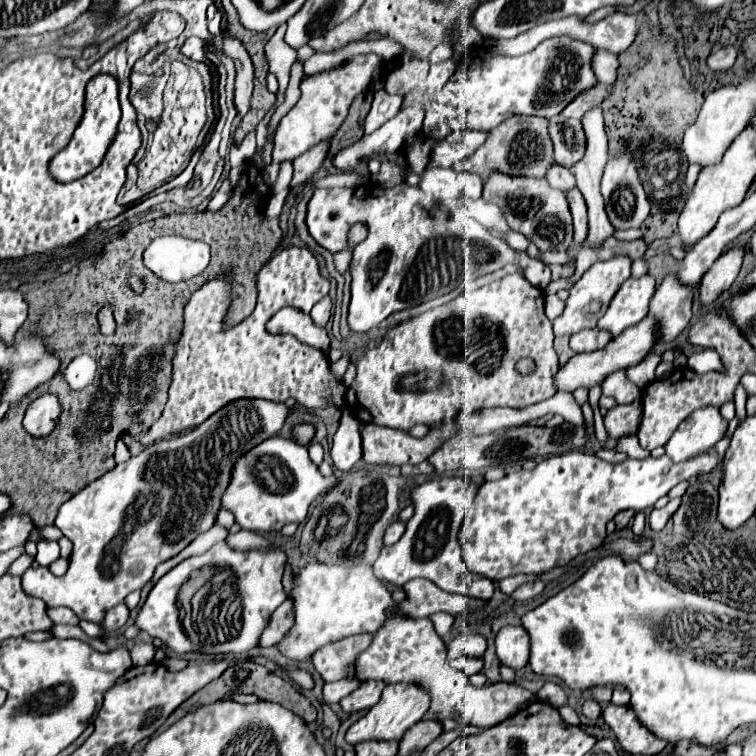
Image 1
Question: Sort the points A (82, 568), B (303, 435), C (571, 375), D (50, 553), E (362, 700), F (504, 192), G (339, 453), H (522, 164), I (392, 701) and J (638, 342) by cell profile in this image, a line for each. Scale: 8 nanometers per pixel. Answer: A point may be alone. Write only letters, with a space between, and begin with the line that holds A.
A
B
C J
D
E
F
G
H
I

